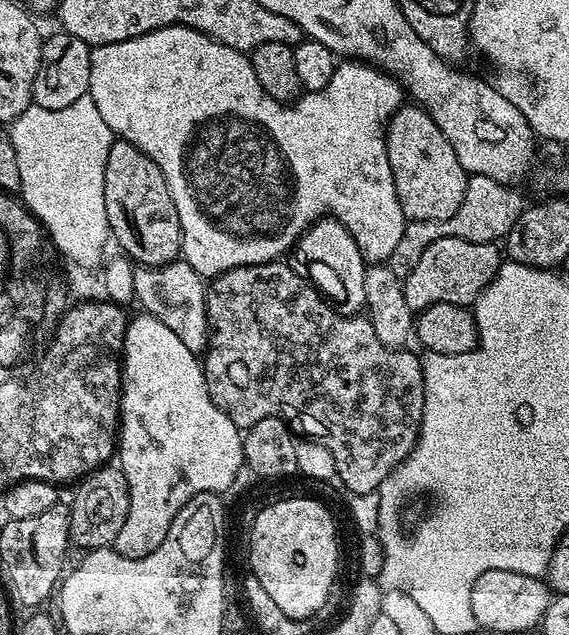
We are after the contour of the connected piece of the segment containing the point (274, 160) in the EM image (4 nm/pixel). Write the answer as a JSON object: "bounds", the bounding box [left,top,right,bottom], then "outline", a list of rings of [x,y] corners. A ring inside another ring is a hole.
{"bounds":[90,24,407,278],"outline":[[[171,24],[168,28],[158,28],[152,32],[141,34],[137,38],[129,38],[125,42],[100,44],[91,50],[91,87],[90,96],[97,102],[97,110],[101,118],[105,118],[105,126],[120,140],[127,140],[137,150],[149,154],[157,166],[161,166],[161,174],[165,174],[165,182],[169,186],[169,194],[173,194],[173,206],[177,206],[177,218],[181,222],[183,235],[182,259],[186,260],[197,274],[204,278],[214,278],[223,272],[233,270],[237,266],[253,266],[254,264],[270,264],[278,261],[286,252],[294,249],[298,239],[323,217],[340,220],[353,234],[353,242],[361,250],[363,259],[371,264],[382,264],[390,261],[397,241],[407,225],[407,215],[401,210],[401,202],[397,198],[397,186],[393,186],[393,170],[389,166],[387,153],[387,121],[401,107],[405,100],[405,92],[398,80],[387,75],[382,68],[374,64],[360,62],[354,58],[344,59],[336,63],[333,82],[325,86],[325,90],[303,92],[294,102],[275,100],[257,82],[257,74],[253,74],[250,55],[244,54],[215,40],[209,39],[203,32],[187,28],[184,24]]]}

